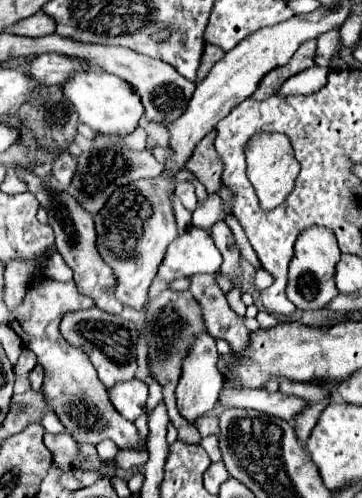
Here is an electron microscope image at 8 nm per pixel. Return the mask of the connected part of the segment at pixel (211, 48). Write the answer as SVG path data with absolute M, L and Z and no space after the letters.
M206 43L204 45L204 53L202 53L202 63L200 63L200 69L198 69L198 79L202 79L206 73L208 73L208 69L216 63L216 61L220 61L224 57L224 51L222 49L218 49L216 45L212 45L212 43Z

